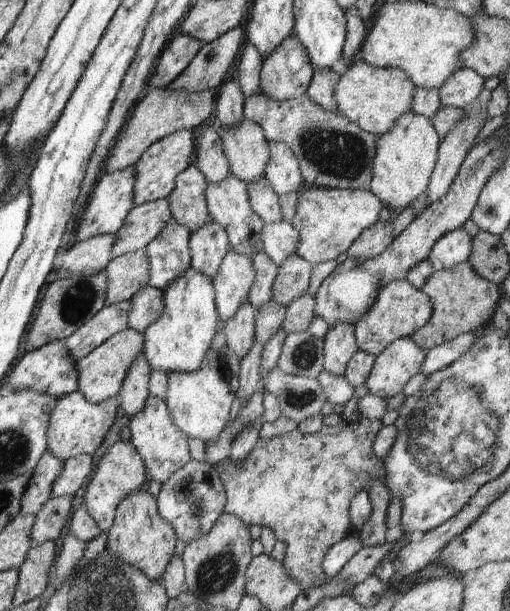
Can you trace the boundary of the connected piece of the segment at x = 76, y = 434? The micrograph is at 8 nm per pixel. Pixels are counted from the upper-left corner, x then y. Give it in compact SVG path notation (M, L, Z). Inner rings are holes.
M78 390L61 397L56 402L56 407L53 407L46 430L48 451L62 461L82 454L94 455L94 451L98 449L113 424L117 407L119 407L117 398L93 404Z

